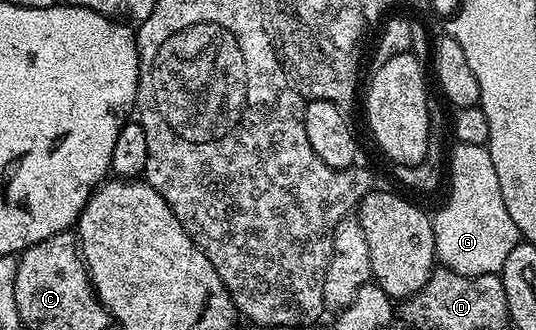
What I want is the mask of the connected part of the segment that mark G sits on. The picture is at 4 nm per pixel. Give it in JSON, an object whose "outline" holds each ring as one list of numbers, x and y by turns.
{"outline":[[457,143,453,151,453,180,449,183,449,200,438,215,432,216,436,258,448,270,460,275,496,275,507,261,511,249,519,242,519,232,507,205,503,205,503,192,499,189,499,177,495,177,495,165,491,161,488,146,463,145]]}

